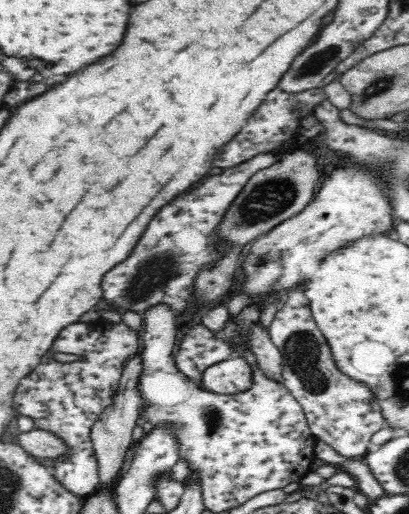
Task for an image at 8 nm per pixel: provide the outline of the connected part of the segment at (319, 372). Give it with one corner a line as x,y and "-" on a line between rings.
296,287
288,293
269,327
270,339
283,358
285,388
303,408
312,434
342,457
354,459
370,450
370,438
384,429
384,417
370,389
338,371
330,345
313,319
304,292
302,287

